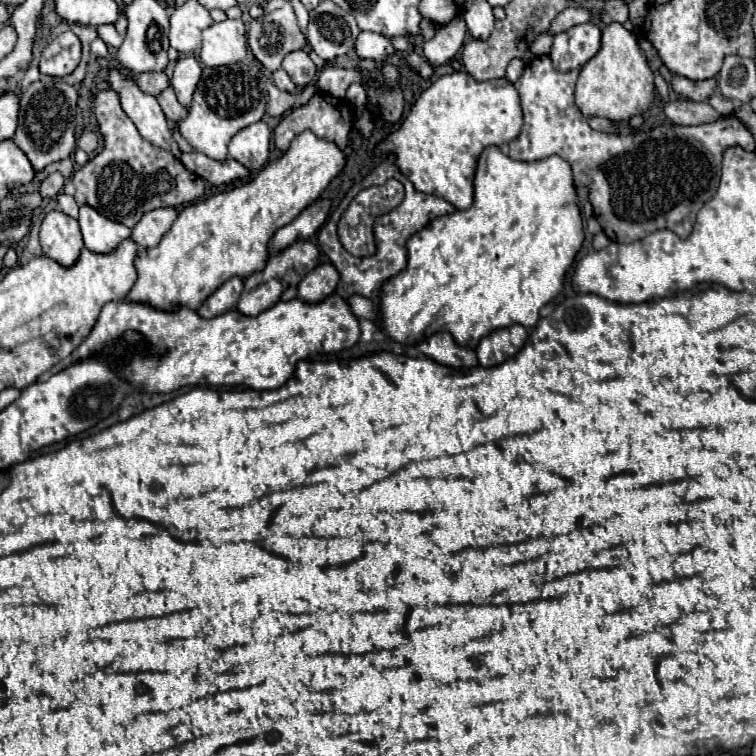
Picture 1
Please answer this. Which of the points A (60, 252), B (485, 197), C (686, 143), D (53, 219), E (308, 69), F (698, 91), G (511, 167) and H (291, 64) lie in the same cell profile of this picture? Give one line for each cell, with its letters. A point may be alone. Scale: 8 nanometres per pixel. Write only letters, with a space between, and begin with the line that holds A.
A D
B G
C
E H
F

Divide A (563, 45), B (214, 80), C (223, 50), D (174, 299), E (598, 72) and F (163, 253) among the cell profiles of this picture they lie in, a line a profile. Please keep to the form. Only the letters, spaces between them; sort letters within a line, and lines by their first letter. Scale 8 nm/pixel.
A
B
C
D F
E

